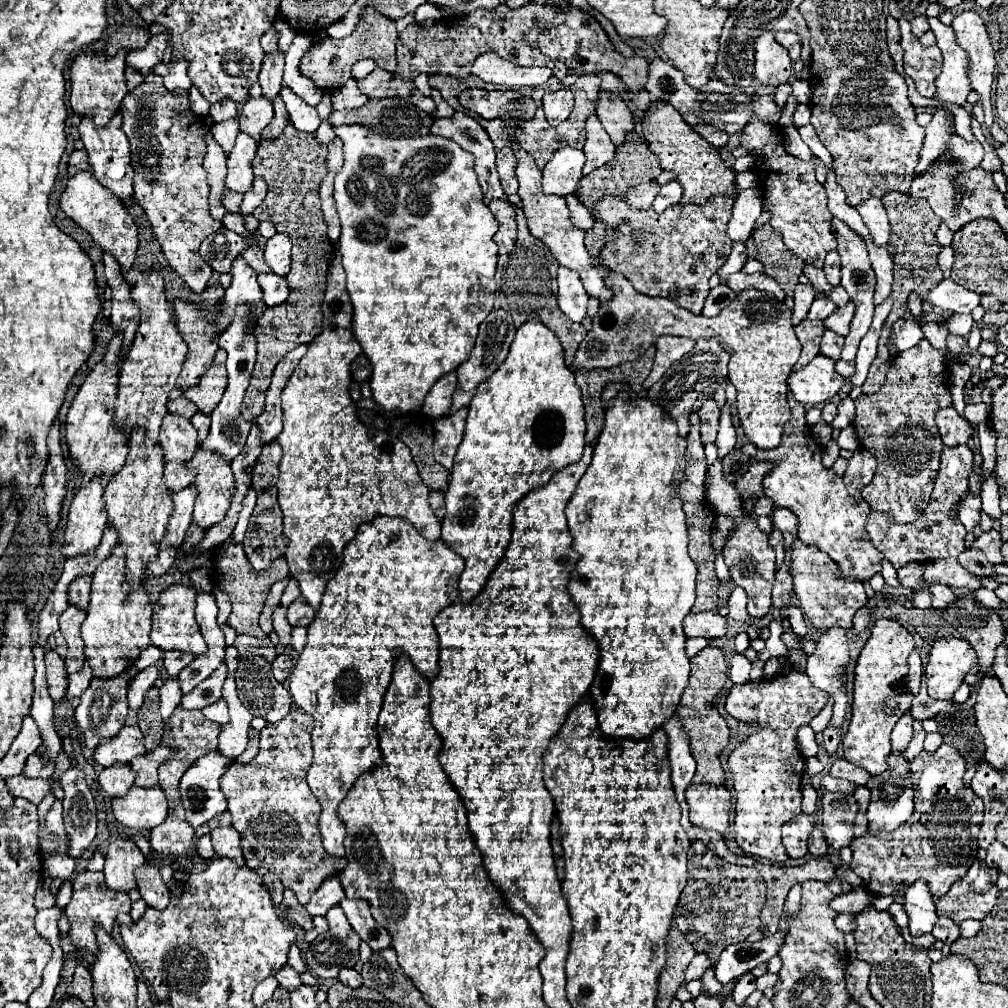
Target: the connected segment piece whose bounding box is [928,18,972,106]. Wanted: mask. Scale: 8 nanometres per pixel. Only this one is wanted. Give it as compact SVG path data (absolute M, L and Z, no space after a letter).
M928 18L930 30L936 34L936 44L942 50L944 66L936 80L936 100L954 102L964 106L966 96L972 92L968 80L968 54L956 44L956 34L952 26L942 24L938 18Z

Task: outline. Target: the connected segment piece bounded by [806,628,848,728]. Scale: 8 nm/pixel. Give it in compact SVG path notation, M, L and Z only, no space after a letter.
M842 628L824 632L816 642L816 652L808 656L806 674L812 684L834 696L833 714L829 725L841 728L846 718L846 692L842 690L840 672L848 664L848 636Z

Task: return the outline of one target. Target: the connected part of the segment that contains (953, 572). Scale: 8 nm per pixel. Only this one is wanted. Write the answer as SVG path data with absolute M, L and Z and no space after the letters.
M956 558L932 560L932 562L924 564L922 582L924 584L948 584L954 588L964 588L966 592L972 592L982 586L980 578L972 576L972 572L962 568Z

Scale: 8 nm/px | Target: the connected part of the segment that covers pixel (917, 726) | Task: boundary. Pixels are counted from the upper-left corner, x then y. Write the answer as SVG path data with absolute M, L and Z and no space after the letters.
M916 720L916 722L914 722L914 736L912 736L908 748L904 750L904 756L906 756L908 760L912 760L914 756L918 756L918 754L924 750L924 748L922 748L924 736L926 736L926 732L924 732L924 728L922 728L922 720Z

